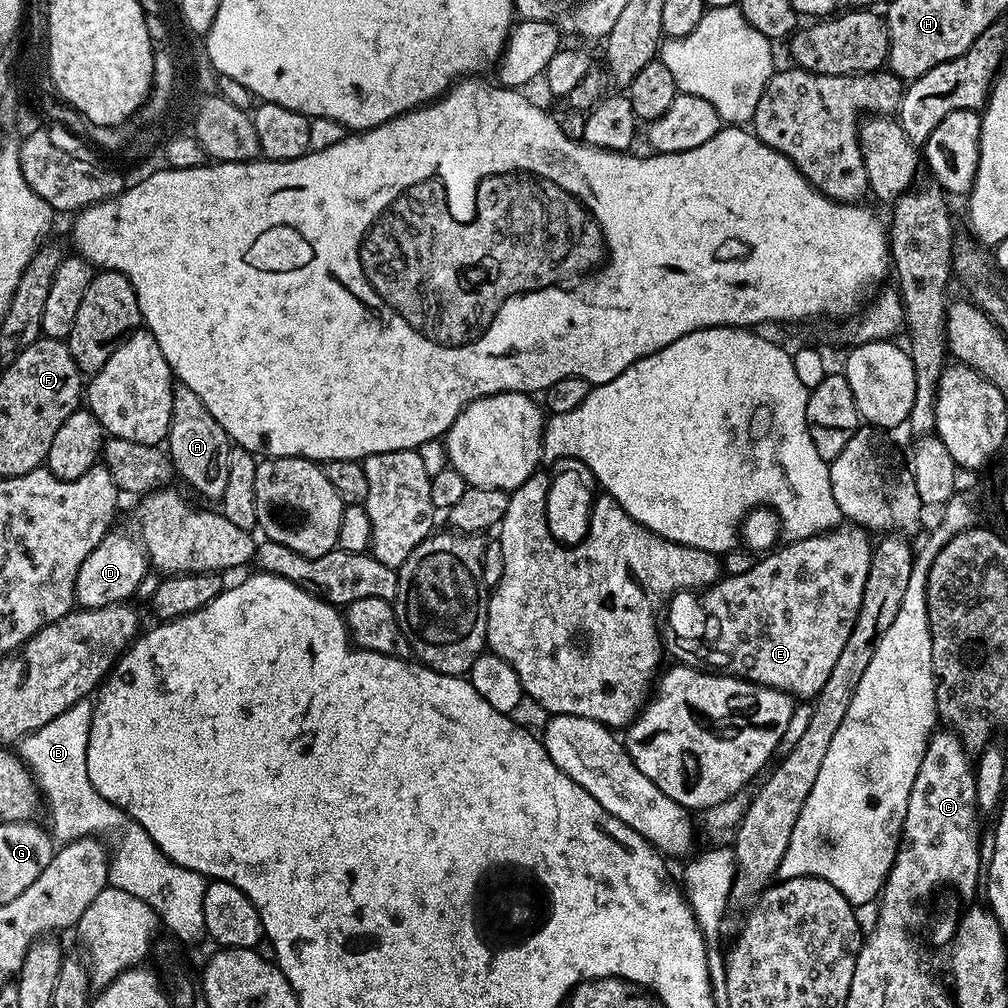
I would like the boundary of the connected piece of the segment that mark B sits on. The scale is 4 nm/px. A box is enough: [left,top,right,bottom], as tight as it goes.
[18,699,208,945]

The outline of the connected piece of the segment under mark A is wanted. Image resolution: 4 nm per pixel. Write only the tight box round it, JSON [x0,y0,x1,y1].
[166,386,232,502]

